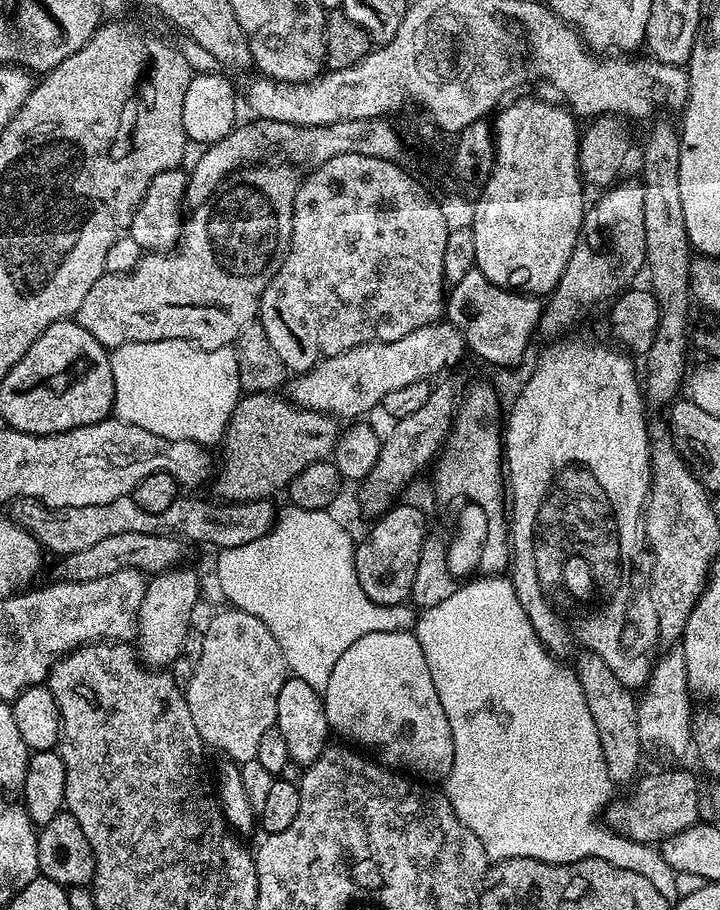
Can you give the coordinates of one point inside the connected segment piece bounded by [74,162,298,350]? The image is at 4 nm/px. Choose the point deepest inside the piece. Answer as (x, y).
(206, 290)

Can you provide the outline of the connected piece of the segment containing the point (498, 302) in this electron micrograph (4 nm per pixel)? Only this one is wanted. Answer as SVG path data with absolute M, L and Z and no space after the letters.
M475 266L469 267L469 272L464 272L461 274L460 277L456 280L456 285L451 285L450 291L447 293L446 296L446 320L447 323L454 325L455 328L460 331L462 334L462 338L464 339L467 351L469 353L472 352L474 355L477 356L480 360L485 360L488 364L497 364L500 368L508 368L511 366L511 364L516 364L519 362L520 359L523 358L524 355L528 352L528 343L532 340L532 332L533 336L534 333L537 331L539 322L540 322L540 313L542 311L542 304L540 301L540 304L535 295L532 294L525 294L523 292L513 292L510 288L503 288L502 286L498 286L494 282L490 282L490 278L486 278L486 274L482 274L480 271L478 271Z

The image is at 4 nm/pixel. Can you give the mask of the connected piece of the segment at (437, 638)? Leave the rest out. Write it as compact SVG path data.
M480 574L477 577L477 580L472 580L469 584L461 583L454 590L454 594L446 598L446 602L438 602L438 606L430 610L432 645L429 643L426 648L430 678L434 678L434 690L438 690L442 710L446 710L446 718L450 722L450 730L454 738L454 766L446 781L446 795L450 806L454 806L460 821L470 830L474 830L474 834L478 834L478 842L482 842L482 850L486 850L489 861L530 858L549 862L578 862L593 856L610 862L610 866L622 866L622 870L634 870L634 874L642 874L642 878L647 878L659 892L667 893L670 888L670 869L666 858L662 858L659 847L620 836L602 819L602 813L613 799L614 785L606 770L606 762L602 758L602 742L598 742L598 730L594 726L590 706L586 706L586 694L582 694L582 686L578 682L575 671L571 667L563 668L556 661L559 659L540 641L534 626L530 626L530 618L526 618L526 610L522 610L522 602L518 602L518 594L507 575Z

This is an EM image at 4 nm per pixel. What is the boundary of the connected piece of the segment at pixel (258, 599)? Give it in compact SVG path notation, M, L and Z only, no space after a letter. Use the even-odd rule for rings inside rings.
M295 506L287 507L279 509L278 515L275 517L275 523L269 531L253 535L243 542L233 543L231 546L223 549L224 553L216 560L216 580L220 583L221 594L228 599L227 603L231 607L240 608L246 614L254 614L254 618L266 622L270 634L274 634L274 638L286 658L289 673L302 678L302 682L307 682L308 685L314 686L316 692L323 693L324 688L330 682L330 674L334 670L334 662L338 662L338 658L342 658L342 654L346 654L346 650L350 650L350 646L354 646L354 642L358 642L358 638L366 638L366 634L371 632L401 631L400 611L402 611L402 608L398 604L375 604L366 594L366 590L362 590L362 586L358 582L358 574L356 573L356 544L354 539L352 540L351 534L331 516L333 514L331 511L306 510L305 508Z

